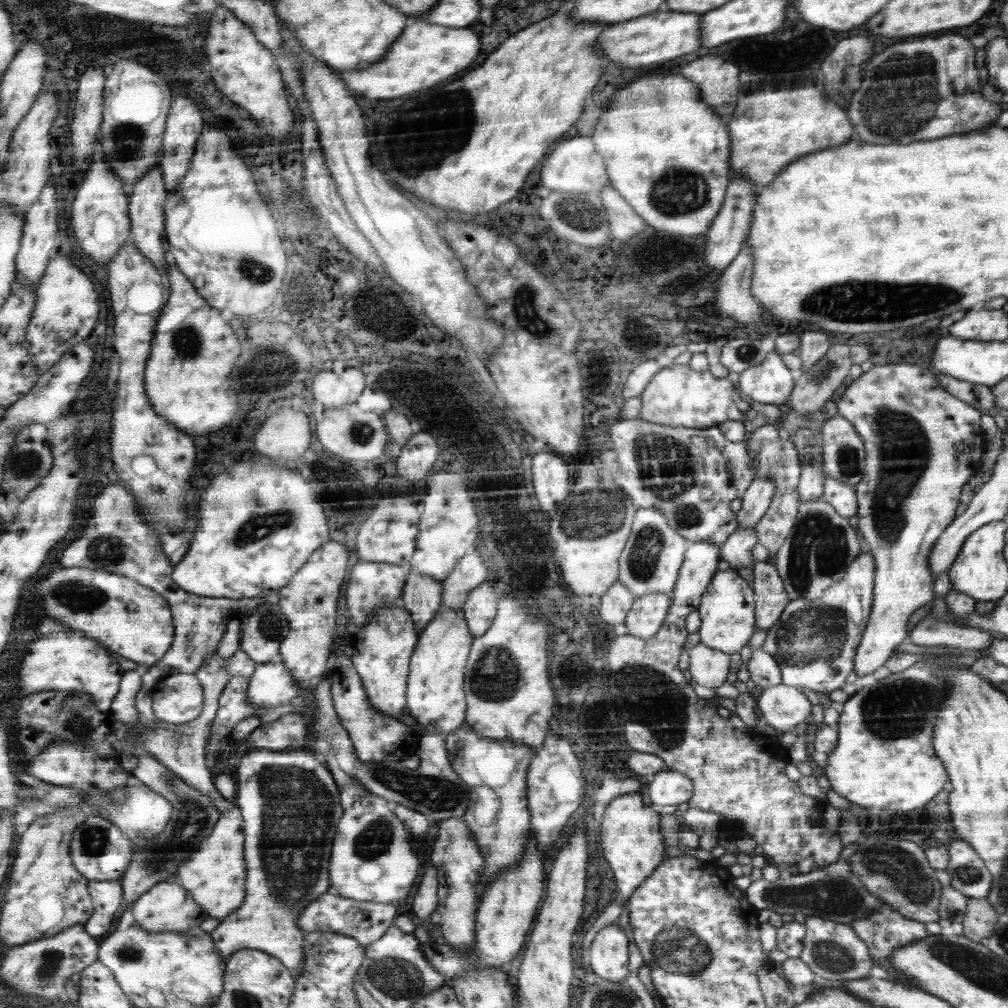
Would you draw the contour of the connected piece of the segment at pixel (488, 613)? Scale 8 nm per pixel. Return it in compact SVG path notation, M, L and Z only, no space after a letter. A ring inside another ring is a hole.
M482 582L482 586L478 585L478 588L470 592L470 596L466 599L462 612L475 639L482 637L493 624L494 616L497 616L496 602L498 598L494 586L488 582Z

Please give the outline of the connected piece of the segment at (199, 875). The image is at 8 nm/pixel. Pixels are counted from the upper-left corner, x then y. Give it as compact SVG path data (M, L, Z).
M235 806L219 821L214 833L200 844L186 863L178 866L177 880L206 908L208 916L224 921L246 902L246 822L243 811Z

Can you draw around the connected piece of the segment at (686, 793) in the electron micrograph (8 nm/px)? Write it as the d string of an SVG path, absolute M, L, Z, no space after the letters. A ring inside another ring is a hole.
M665 768L654 775L645 791L656 807L678 805L683 808L686 800L690 801L692 796L692 781L693 779L682 774L682 771Z

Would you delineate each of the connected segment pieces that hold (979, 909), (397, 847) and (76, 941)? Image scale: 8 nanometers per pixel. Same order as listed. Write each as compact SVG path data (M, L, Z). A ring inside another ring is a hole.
M969 898L963 920L963 936L975 943L983 944L992 933L996 921L998 921L998 914L988 899Z
M368 793L365 798L356 800L352 808L346 810L345 817L337 824L337 838L334 840L333 860L331 862L332 892L357 901L398 902L404 908L410 888L418 880L420 858L412 846L412 834L405 823L397 818L394 807L380 795Z
M82 923L66 929L59 936L34 940L20 948L13 948L6 954L6 964L2 970L6 985L10 984L15 992L40 996L46 1000L64 999L69 978L84 973L86 968L100 960L101 944L101 939L90 934L86 923Z

